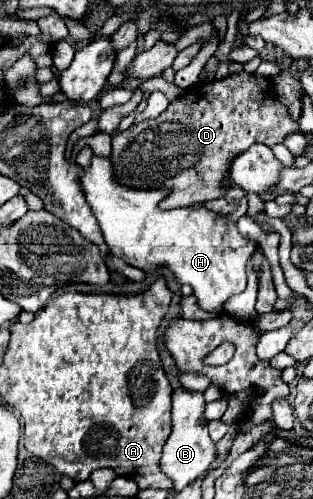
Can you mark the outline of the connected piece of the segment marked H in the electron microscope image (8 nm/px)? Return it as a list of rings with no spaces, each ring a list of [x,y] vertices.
[[[93,156],[91,168],[83,172],[81,186],[85,198],[101,226],[105,244],[111,254],[141,270],[169,266],[177,282],[193,288],[199,308],[221,312],[225,302],[245,290],[245,264],[255,250],[255,242],[239,234],[237,226],[227,222],[203,206],[187,206],[177,210],[159,210],[163,190],[135,190],[119,186],[113,180],[109,158]]]

